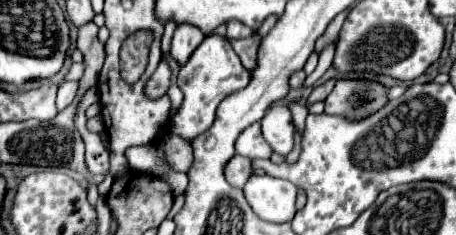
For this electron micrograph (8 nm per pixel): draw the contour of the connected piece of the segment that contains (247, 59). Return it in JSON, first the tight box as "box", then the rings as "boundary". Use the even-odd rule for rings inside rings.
{"box":[230,35,260,69],"boundary":[[[256,35],[256,37],[250,37],[250,39],[240,39],[240,41],[230,41],[230,45],[232,45],[232,49],[236,51],[236,55],[240,57],[240,61],[242,61],[242,65],[246,67],[246,69],[256,69],[256,55],[258,55],[258,41],[260,41],[260,37]]]}

